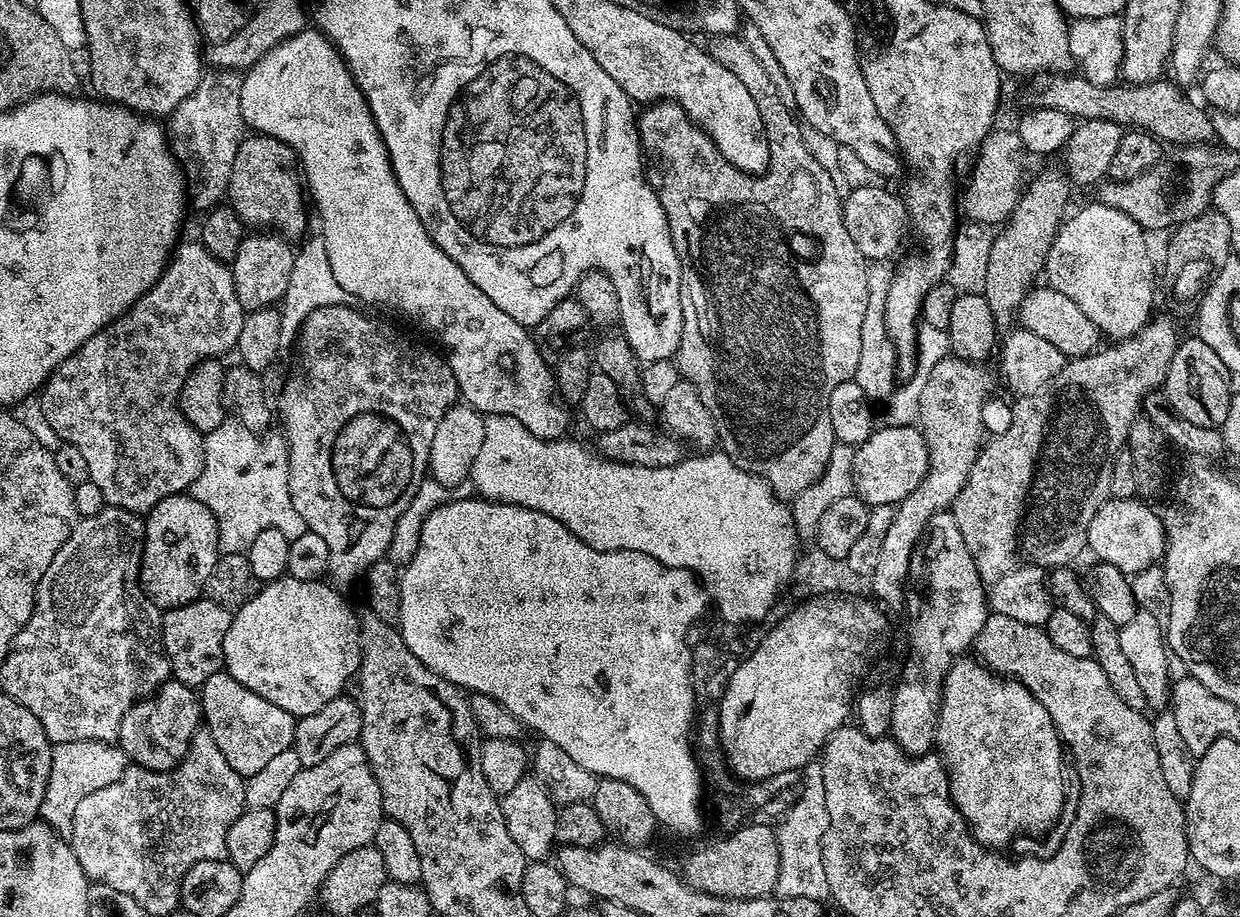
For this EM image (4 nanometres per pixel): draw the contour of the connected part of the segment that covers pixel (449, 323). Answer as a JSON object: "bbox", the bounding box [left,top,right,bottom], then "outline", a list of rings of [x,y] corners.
{"bbox":[238,30,569,440],"outline":[[[319,30],[311,31],[297,31],[293,35],[285,36],[257,64],[253,64],[251,68],[243,73],[244,81],[239,82],[238,89],[241,98],[242,118],[247,127],[253,133],[278,138],[295,152],[299,171],[306,181],[307,191],[310,193],[311,199],[312,196],[316,199],[316,208],[320,211],[320,228],[324,231],[322,239],[326,246],[326,258],[330,258],[330,270],[334,270],[334,278],[338,281],[338,286],[342,286],[342,290],[346,290],[346,294],[353,301],[361,300],[361,302],[356,302],[361,305],[377,304],[380,308],[389,308],[390,311],[397,312],[398,315],[405,316],[408,320],[413,320],[418,327],[425,328],[430,335],[437,336],[441,344],[439,344],[439,347],[446,353],[448,365],[456,379],[459,395],[468,407],[489,416],[518,418],[518,422],[522,422],[522,426],[526,426],[526,430],[530,430],[530,434],[534,434],[543,440],[558,440],[567,437],[569,435],[569,409],[557,399],[558,393],[553,369],[550,364],[544,361],[543,354],[536,349],[538,344],[533,333],[525,325],[514,322],[514,318],[510,318],[510,314],[498,310],[498,306],[494,306],[494,302],[490,302],[490,298],[486,298],[486,294],[482,294],[482,290],[478,290],[478,286],[474,286],[474,282],[470,282],[470,278],[466,278],[462,266],[458,266],[458,262],[454,262],[450,258],[450,254],[443,252],[430,238],[430,234],[426,230],[426,226],[422,226],[414,206],[410,206],[406,194],[402,194],[402,186],[398,186],[398,178],[392,173],[392,159],[388,157],[382,134],[374,122],[367,98],[362,94],[360,87],[356,85],[356,81],[352,79],[347,62],[344,61],[339,50],[332,45],[331,40],[323,32]]]}

